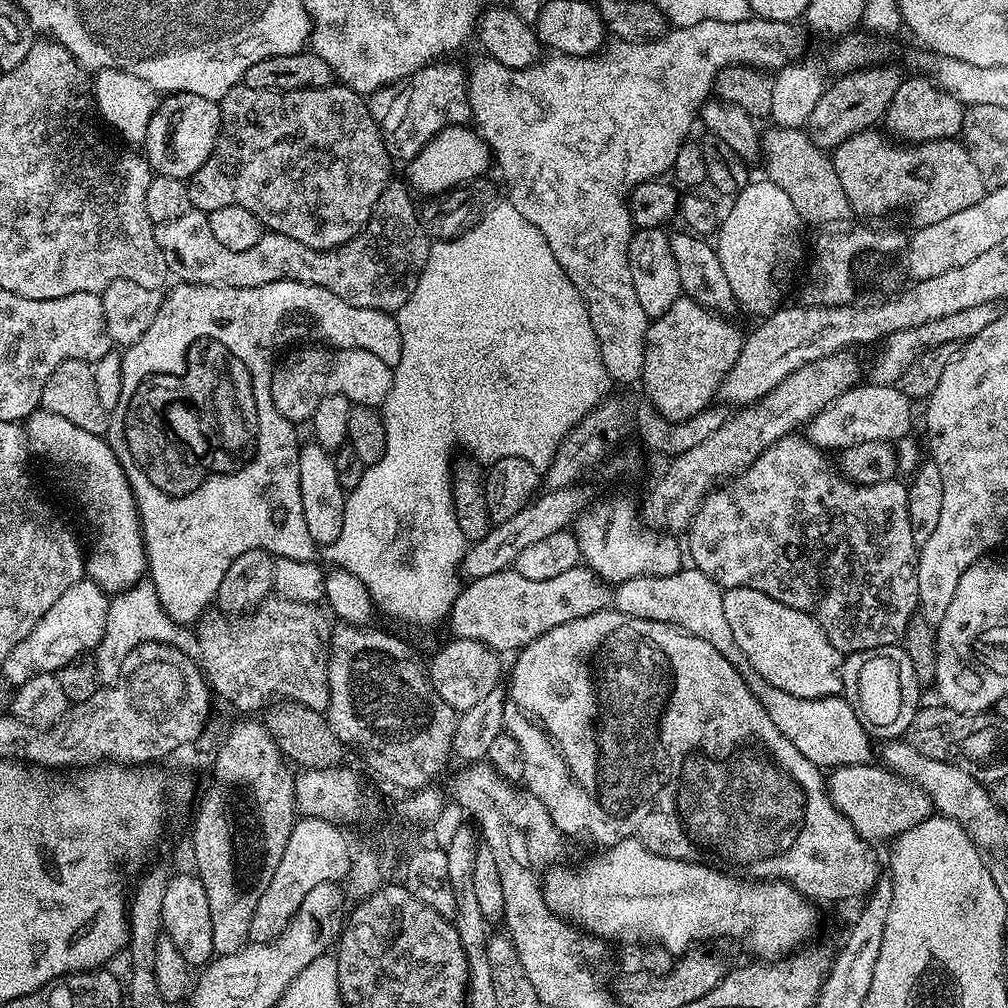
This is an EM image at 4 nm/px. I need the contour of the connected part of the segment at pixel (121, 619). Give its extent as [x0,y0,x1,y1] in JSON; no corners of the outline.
[94,578,178,686]

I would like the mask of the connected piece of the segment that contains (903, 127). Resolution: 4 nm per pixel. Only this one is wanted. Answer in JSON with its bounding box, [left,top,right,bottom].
[886,74,965,144]

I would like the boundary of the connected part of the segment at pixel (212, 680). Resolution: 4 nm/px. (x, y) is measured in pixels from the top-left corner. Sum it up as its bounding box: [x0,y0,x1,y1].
[194,598,333,714]

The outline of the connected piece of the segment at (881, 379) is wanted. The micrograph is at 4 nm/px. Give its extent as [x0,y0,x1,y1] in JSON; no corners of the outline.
[866,303,1002,385]

